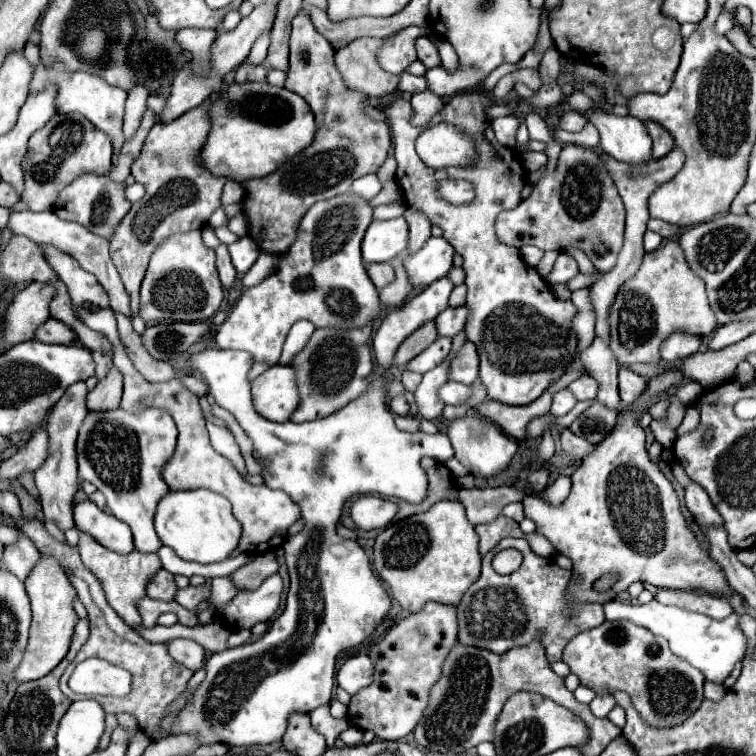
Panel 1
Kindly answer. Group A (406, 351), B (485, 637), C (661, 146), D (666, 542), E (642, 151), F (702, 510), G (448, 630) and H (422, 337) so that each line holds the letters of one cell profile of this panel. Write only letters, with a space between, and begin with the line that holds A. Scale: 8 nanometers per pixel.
A H
B
C
D
E
F
G

